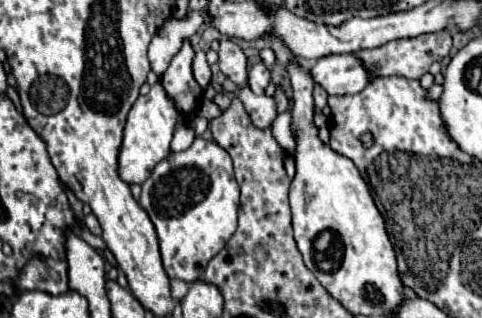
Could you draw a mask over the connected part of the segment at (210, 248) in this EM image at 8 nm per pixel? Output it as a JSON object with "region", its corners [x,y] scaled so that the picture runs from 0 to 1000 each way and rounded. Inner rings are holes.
{"region":[[[409,431],[400,456],[384,475],[355,481],[342,494],[297,575],[297,607],[288,645],[313,682],[334,770],[338,840],[355,877],[376,877],[400,890],[421,871],[421,852],[442,802],[450,802],[492,720],[492,657],[496,657],[496,582],[483,557],[479,494],[446,443],[425,443]]]}

